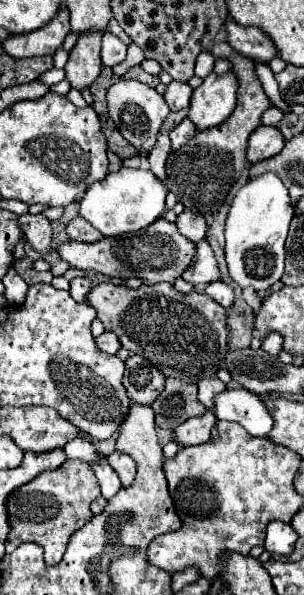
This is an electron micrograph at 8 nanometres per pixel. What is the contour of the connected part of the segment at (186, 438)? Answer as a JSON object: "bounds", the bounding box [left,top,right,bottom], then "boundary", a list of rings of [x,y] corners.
{"bounds":[173,410,217,448],"boundary":[[[209,410],[207,414],[199,416],[199,418],[189,418],[187,422],[179,424],[173,430],[173,440],[185,448],[185,446],[195,446],[195,444],[203,444],[211,438],[211,428],[217,424],[213,412]]]}

